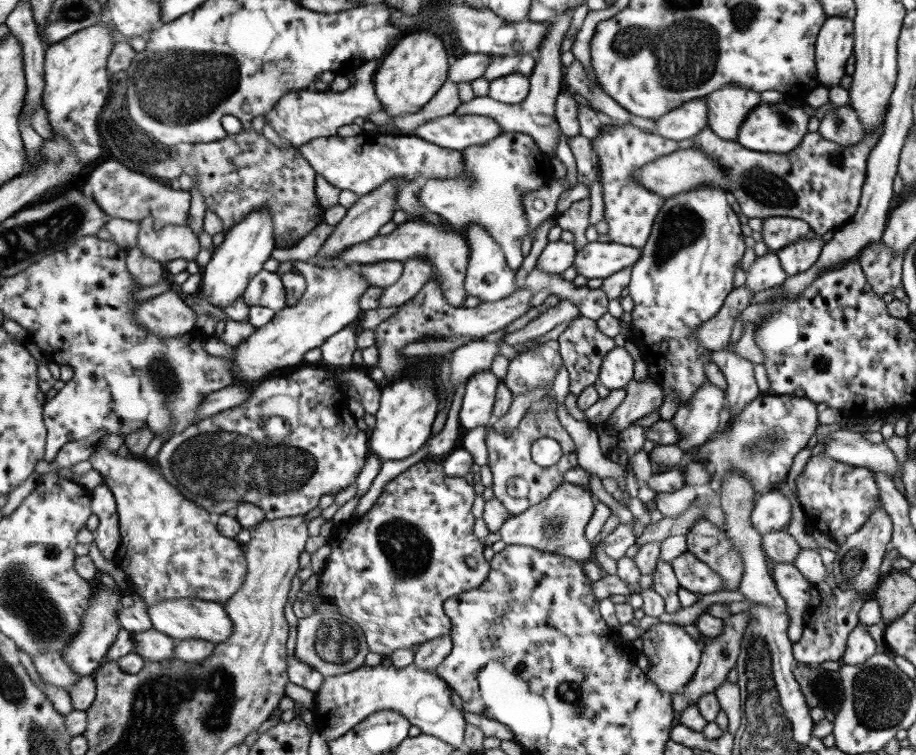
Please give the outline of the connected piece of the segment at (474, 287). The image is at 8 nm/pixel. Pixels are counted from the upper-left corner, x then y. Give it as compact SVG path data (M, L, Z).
M471 224L464 234L469 245L469 260L467 260L463 281L465 296L475 296L481 303L486 303L495 302L515 292L518 286L514 279L514 270L506 265L499 245L492 240L488 232L476 224Z

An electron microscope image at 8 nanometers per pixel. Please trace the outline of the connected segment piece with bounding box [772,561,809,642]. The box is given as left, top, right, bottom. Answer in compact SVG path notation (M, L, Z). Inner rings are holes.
M772 561L775 589L783 601L788 614L787 639L796 642L802 635L802 616L809 603L809 586L806 578L793 566Z

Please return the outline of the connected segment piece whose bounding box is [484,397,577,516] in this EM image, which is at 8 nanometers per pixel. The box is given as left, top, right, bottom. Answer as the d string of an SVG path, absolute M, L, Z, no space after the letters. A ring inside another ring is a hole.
M554 397L548 400L548 406L538 412L525 412L517 426L513 430L494 430L494 427L487 426L484 443L486 444L487 466L491 471L493 479L492 490L494 498L507 509L510 516L515 516L525 512L529 506L535 506L541 500L547 498L559 484L563 484L562 474L568 469L577 466L577 454L573 441L559 424L555 414ZM549 437L559 443L561 457L556 464L549 467L539 467L530 460L530 446L538 438ZM515 480L523 480L527 490L525 496L513 498L507 494L507 488L511 490L511 484Z

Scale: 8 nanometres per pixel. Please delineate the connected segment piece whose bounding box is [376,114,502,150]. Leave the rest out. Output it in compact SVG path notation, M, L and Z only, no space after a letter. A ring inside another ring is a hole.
M448 115L431 120L417 127L414 134L406 134L397 125L377 125L376 132L383 135L417 135L441 148L463 150L471 145L482 145L502 132L499 126L487 116Z

